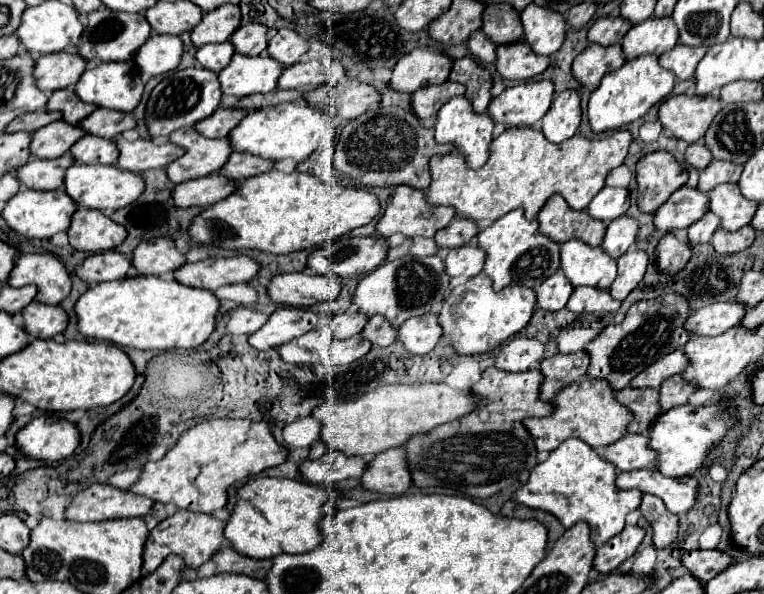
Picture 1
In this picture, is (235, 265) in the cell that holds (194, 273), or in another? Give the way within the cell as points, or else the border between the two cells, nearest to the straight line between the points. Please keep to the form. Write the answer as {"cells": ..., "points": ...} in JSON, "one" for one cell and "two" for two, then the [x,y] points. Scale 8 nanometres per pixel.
{"cells":"one","points":[[213,274]]}

